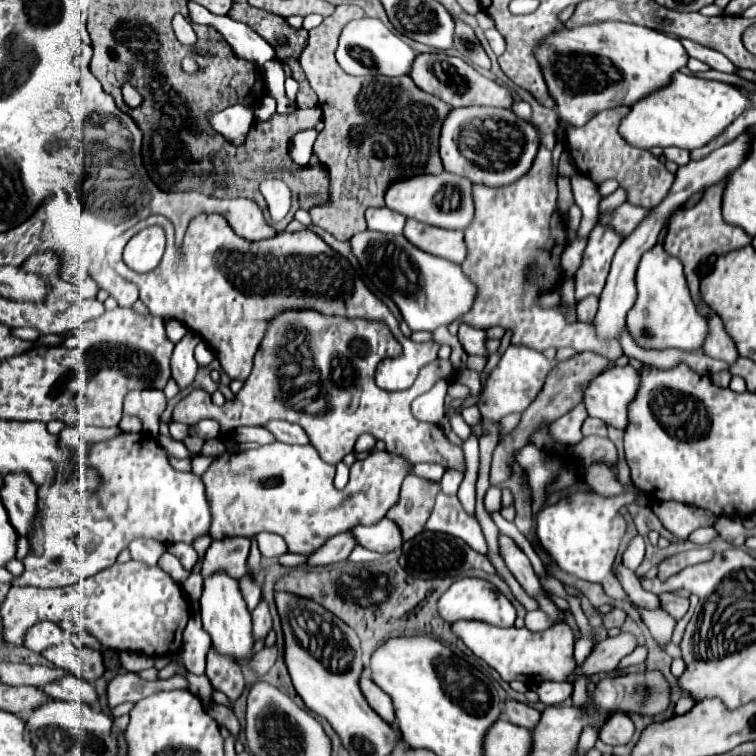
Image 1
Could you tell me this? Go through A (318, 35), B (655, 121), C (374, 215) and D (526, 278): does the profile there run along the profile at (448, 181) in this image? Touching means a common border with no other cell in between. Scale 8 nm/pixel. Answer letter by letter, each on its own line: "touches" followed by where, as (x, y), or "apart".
A: touches (406, 179)
B: apart
C: touches (395, 211)
D: touches (473, 207)

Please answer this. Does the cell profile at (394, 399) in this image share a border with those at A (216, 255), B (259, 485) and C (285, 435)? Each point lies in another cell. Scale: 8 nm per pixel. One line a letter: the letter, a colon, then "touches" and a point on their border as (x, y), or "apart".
A: touches (354, 318)
B: touches (320, 455)
C: touches (290, 422)

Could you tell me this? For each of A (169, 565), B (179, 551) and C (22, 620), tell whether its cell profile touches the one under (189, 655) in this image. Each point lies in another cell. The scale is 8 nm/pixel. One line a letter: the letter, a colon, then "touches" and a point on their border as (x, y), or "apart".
A: apart
B: apart
C: touches (181, 643)

